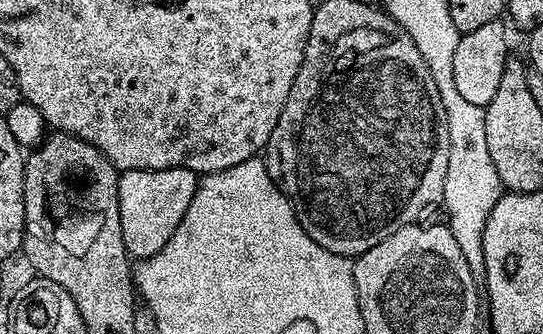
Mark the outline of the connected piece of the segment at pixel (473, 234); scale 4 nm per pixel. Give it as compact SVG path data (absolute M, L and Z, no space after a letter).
M449 155L442 201L448 216L446 224L451 234L457 239L458 246L461 247L462 254L469 263L470 272L478 284L483 283L485 276L482 233L485 230L486 218L503 194L503 184L490 158L488 160L452 160L452 156Z

